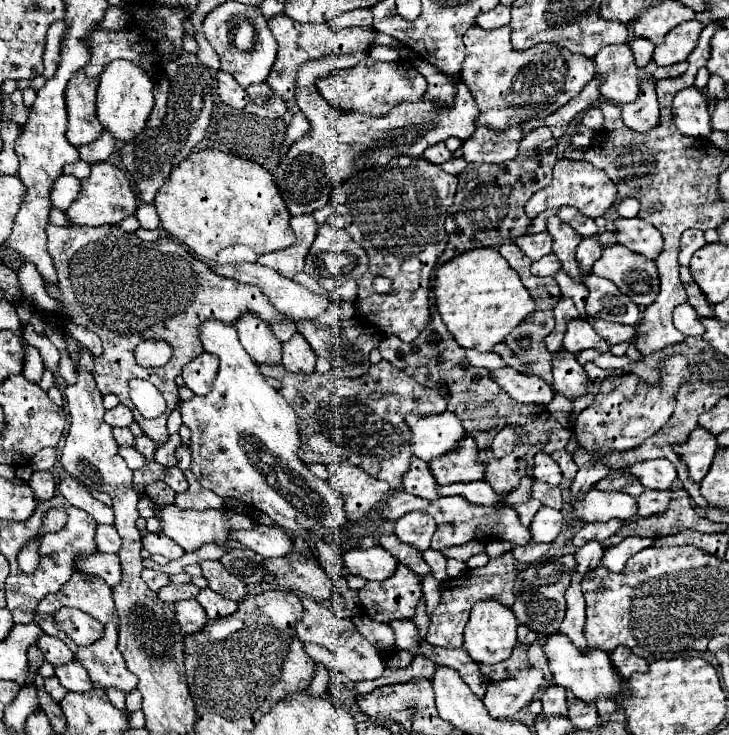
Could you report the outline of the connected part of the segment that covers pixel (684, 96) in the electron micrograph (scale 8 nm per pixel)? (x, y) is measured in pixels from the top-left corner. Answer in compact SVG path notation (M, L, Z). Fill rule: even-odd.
M696 87L682 89L674 97L672 115L674 115L676 127L684 135L690 135L690 137L708 137L712 133L706 97Z

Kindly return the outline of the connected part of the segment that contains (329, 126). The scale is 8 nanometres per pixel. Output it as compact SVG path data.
M364 51L332 53L304 63L304 67L300 67L298 71L296 103L310 121L310 133L288 147L286 155L282 157L274 173L276 187L280 189L280 195L290 215L304 215L324 207L330 201L334 187L362 169L384 165L398 155L420 157L424 149L430 145L446 141L448 137L468 139L476 131L478 107L462 81L458 83L454 107L450 109L440 109L438 105L420 99L416 103L400 103L388 117L372 117L358 111L348 111L346 115L340 115L334 107L330 107L324 99L320 99L314 83L320 75L332 73L334 69L358 65L362 57Z

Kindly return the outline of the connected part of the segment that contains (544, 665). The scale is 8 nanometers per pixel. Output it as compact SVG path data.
M536 639L536 641L530 645L530 649L528 649L528 663L544 673L544 683L548 685L548 681L552 679L552 673L550 673L550 669L548 669L548 659L546 659L546 655L544 655L544 651L542 651L542 645L544 645L542 639Z

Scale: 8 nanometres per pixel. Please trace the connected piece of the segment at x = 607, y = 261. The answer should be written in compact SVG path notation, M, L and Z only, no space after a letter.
M622 245L604 247L602 257L594 263L592 273L612 281L620 291L634 299L634 271L656 271L654 261L640 253L624 249Z

